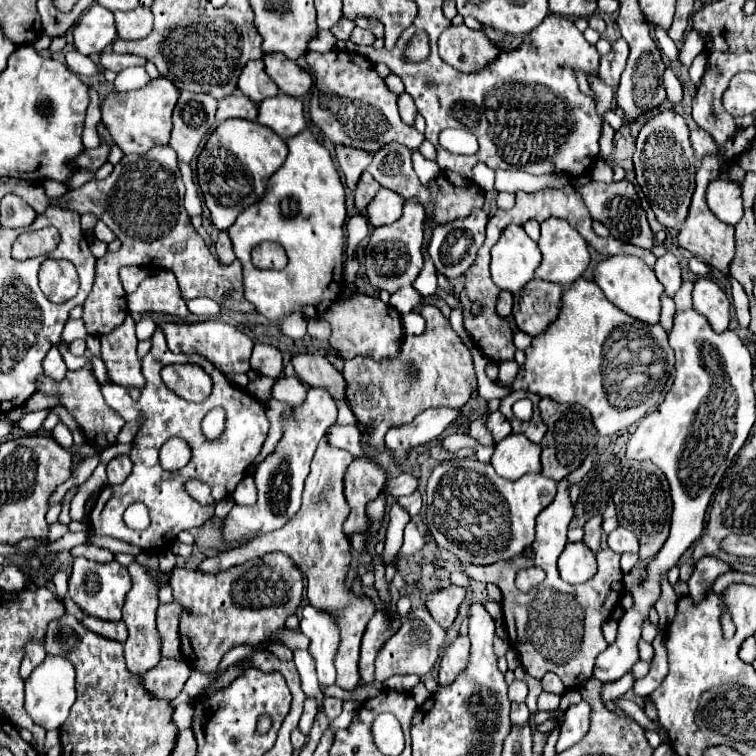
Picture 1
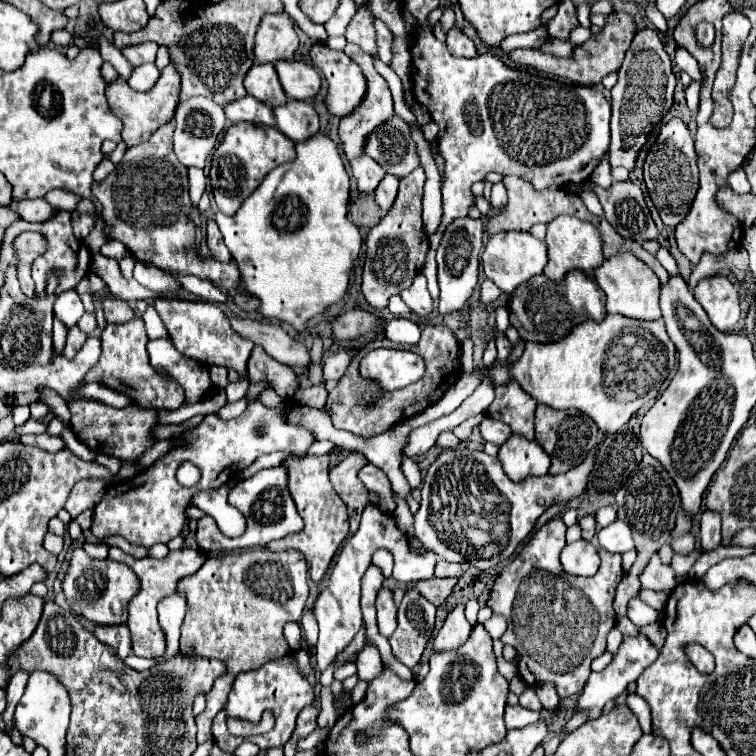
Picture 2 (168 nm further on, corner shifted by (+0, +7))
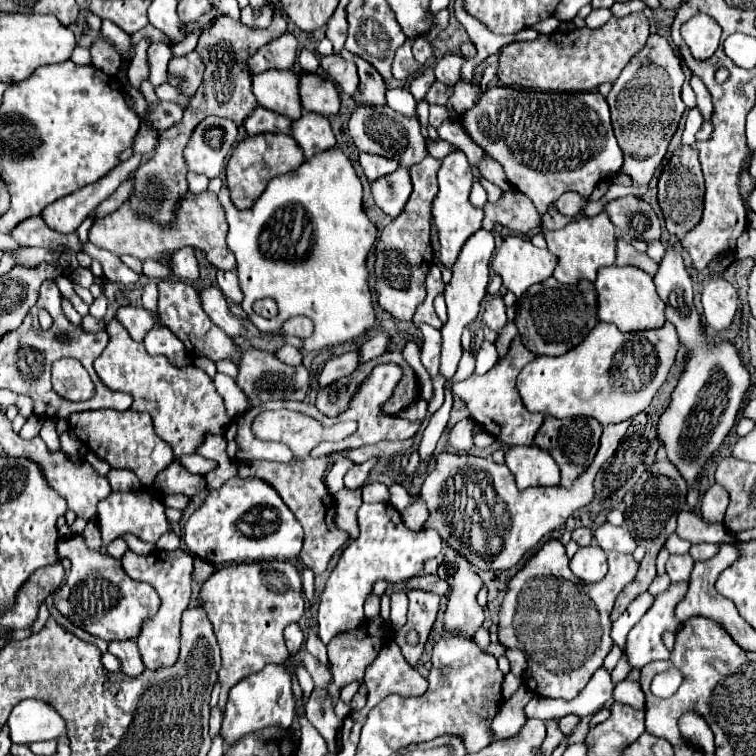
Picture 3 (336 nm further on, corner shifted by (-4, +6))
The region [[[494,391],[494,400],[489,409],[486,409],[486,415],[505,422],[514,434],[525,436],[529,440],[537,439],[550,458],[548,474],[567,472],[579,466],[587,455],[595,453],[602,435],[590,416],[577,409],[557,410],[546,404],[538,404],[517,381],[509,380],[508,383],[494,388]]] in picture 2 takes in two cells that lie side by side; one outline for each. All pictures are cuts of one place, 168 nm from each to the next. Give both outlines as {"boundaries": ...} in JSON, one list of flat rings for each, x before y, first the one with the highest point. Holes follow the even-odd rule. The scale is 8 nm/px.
{"boundaries":[[[512,380,494,388,494,391,494,400,489,409,486,409,486,415,505,422,512,433,535,440,534,418,538,402,533,396,525,392,517,381]],[[538,404,534,425,537,442,549,455,550,468,548,474,551,475,561,474,579,466,587,458,587,455,595,453,596,446,602,439,593,419,577,409,557,410,546,404]]]}

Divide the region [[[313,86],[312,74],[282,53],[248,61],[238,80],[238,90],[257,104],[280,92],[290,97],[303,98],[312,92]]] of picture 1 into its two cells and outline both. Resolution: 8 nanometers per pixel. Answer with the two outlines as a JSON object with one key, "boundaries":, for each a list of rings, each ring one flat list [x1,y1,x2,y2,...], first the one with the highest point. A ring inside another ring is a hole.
{"boundaries":[[[282,53,266,55,262,62,267,75,277,84,281,94,303,98,308,92,312,92,312,74,301,69,295,61,287,59]],[[251,60,245,64,238,80,238,90,257,104,280,93,277,84,267,75,262,60]]]}

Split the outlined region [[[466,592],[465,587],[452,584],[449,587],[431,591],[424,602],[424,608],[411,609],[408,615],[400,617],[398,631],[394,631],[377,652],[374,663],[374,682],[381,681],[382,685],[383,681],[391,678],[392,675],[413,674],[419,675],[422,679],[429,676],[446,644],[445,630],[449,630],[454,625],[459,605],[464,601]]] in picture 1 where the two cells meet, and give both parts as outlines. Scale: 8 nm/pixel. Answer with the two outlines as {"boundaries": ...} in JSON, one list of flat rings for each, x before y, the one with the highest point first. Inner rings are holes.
{"boundaries":[[[452,584,449,587,431,591,424,602,424,608,428,609,433,620,442,629,449,630,454,625,459,605,464,601,466,592,465,587]],[[411,609,411,612,408,615,400,617,400,627,398,627,398,631,394,631,393,635,389,636,389,639,386,639,382,643,381,649,377,652,376,661,374,663,375,672,374,672,374,682,381,681,381,685,383,681,391,678,392,675,419,675,420,678,425,679,425,677,429,676,432,667,438,661,438,657,440,657,441,650,444,648,445,643,445,630,440,627,440,625,433,620,431,614,429,614,428,609]]]}

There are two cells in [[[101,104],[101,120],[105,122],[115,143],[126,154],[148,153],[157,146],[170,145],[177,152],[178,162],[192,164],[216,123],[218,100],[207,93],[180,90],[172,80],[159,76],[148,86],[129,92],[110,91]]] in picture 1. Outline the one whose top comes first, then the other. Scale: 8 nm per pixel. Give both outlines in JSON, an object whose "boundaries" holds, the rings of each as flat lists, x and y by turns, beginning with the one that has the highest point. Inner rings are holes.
{"boundaries":[[[159,76,148,86,129,92,110,91,101,101,101,120,105,122,115,143,126,154,148,153,157,146,169,144,172,131,172,114,180,97,180,89,172,80]],[[180,90,180,97,172,114,172,131,169,138,170,147,177,152,178,162,192,164,195,155,200,154,210,132,218,126,216,123,217,108,218,100,215,100,212,95]]]}

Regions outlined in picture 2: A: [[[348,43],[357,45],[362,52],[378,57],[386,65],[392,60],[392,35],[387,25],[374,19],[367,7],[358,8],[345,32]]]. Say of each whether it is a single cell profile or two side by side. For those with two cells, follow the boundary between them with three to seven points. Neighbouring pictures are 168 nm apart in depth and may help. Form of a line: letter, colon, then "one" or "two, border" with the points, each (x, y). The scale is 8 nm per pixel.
A: two, border (374, 19), (372, 23), (377, 55)

